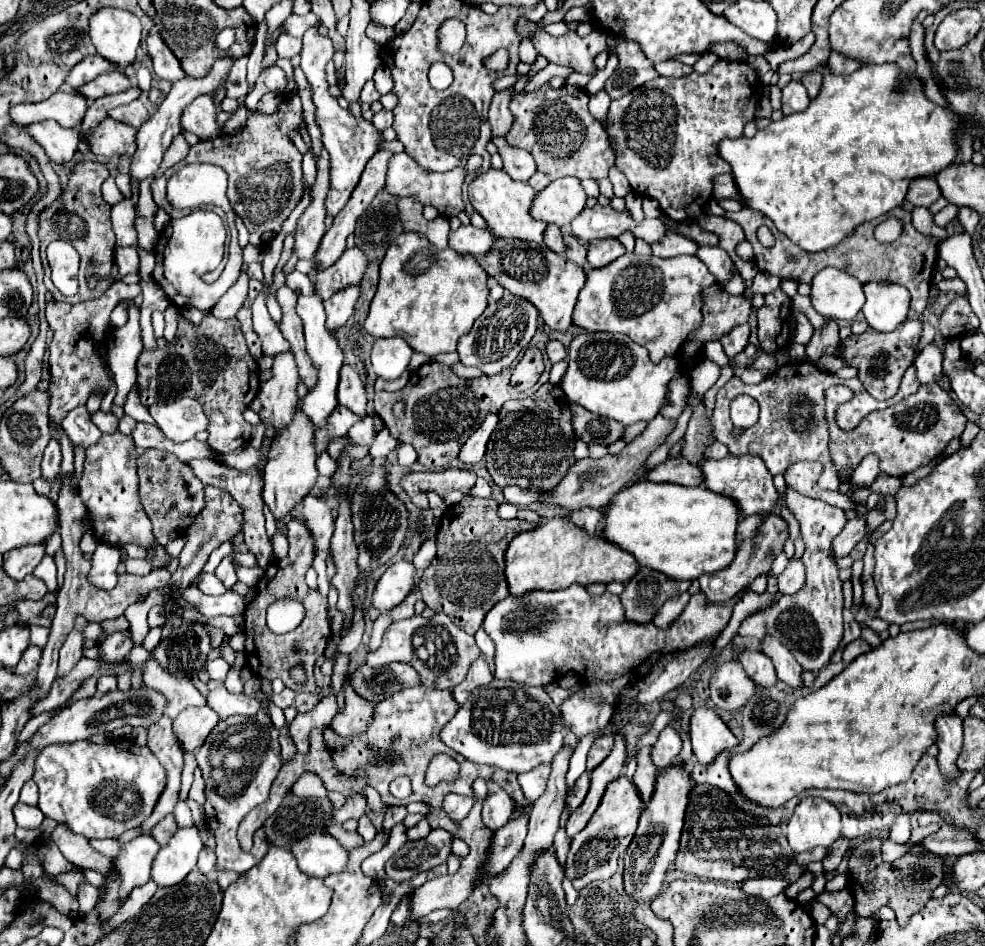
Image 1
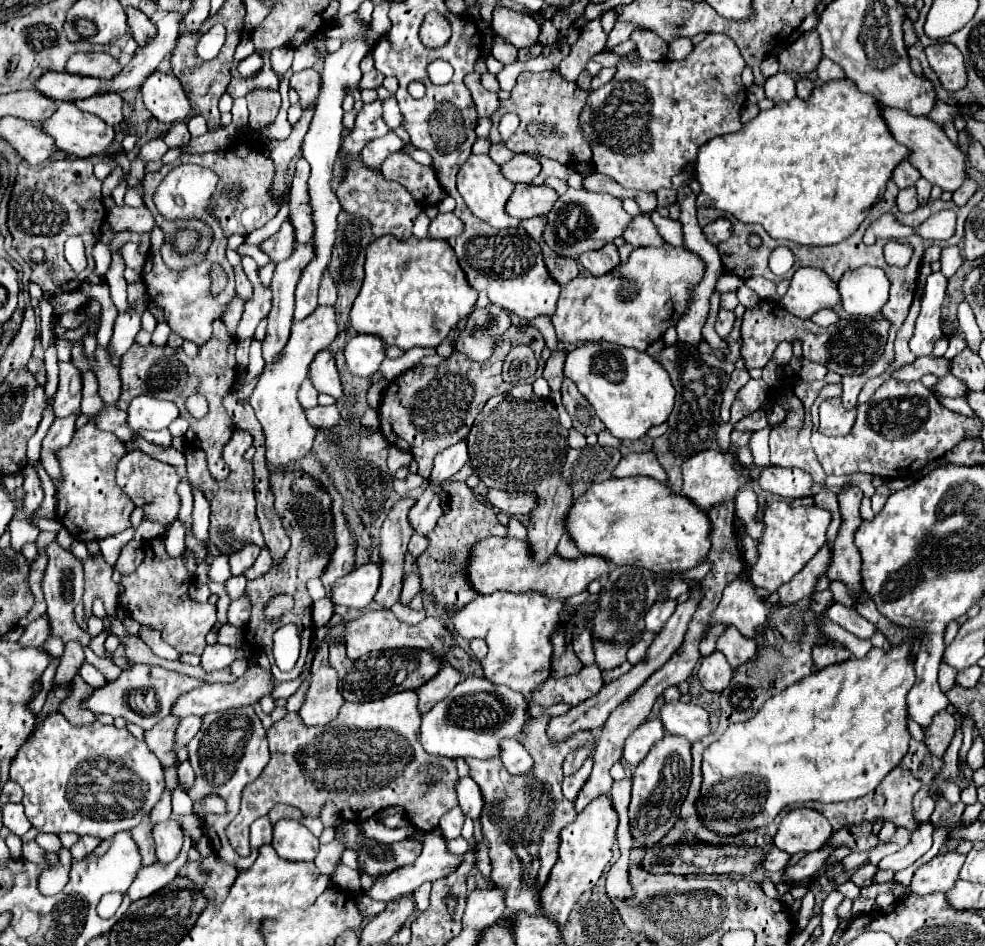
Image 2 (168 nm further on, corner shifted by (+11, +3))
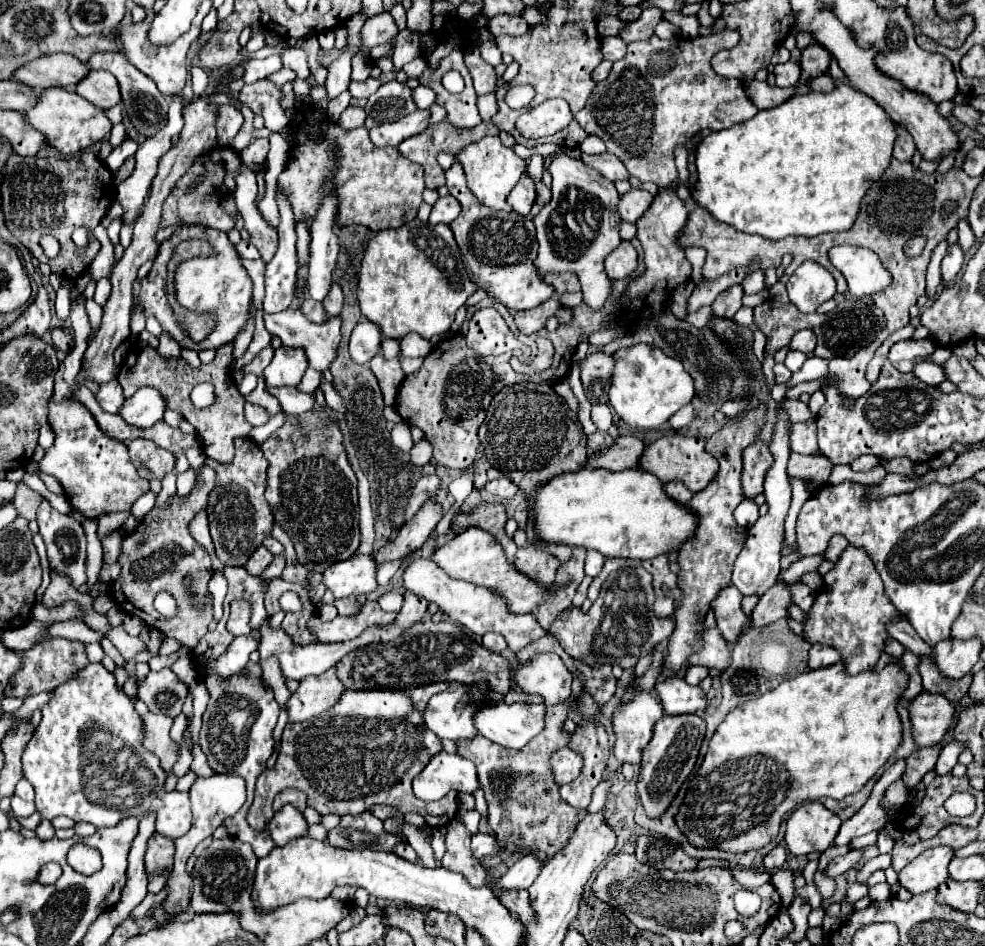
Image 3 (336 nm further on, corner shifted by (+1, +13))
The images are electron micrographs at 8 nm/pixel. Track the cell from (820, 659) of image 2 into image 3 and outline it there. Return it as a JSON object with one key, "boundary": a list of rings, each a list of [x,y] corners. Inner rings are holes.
{"boundary":[[[812,645],[810,649],[810,669],[818,669],[818,667],[824,667],[824,665],[832,665],[832,663],[838,663],[840,661],[840,655],[838,651],[834,651],[834,647],[826,647],[826,645]]]}

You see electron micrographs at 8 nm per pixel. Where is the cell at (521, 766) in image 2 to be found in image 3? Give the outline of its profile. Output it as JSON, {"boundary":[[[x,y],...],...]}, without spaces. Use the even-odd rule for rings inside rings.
{"boundary":[[[492,703],[476,713],[476,727],[486,739],[520,751],[544,729],[544,705]]]}

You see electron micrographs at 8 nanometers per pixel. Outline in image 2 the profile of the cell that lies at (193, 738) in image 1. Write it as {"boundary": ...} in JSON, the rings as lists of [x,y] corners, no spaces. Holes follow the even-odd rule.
{"boundary":[[[168,715],[164,721],[160,721],[160,725],[156,725],[150,731],[144,731],[144,741],[148,745],[148,749],[158,757],[158,761],[162,763],[162,767],[170,767],[174,763],[174,733],[178,727],[180,719],[174,715]]]}

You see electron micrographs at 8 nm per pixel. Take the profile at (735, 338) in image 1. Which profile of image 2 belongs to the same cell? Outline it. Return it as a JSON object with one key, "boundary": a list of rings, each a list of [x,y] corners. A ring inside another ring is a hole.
{"boundary":[[[720,309],[718,319],[716,319],[716,333],[724,339],[724,337],[730,335],[732,325],[734,325],[734,313],[728,311],[728,309]]]}

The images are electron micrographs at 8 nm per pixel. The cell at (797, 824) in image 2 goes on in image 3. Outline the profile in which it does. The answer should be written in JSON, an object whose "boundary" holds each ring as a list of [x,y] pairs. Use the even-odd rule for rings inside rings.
{"boundary":[[[802,803],[786,823],[786,847],[794,855],[808,855],[810,851],[824,853],[840,825],[842,819],[822,807],[822,803]]]}

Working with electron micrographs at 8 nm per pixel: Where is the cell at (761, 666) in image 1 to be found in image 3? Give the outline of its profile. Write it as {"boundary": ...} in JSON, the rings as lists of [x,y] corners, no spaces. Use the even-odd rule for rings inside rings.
{"boundary":[[[726,587],[718,593],[712,607],[716,613],[718,629],[728,643],[736,643],[744,635],[744,629],[750,625],[750,617],[742,611],[742,595],[736,587]]]}

